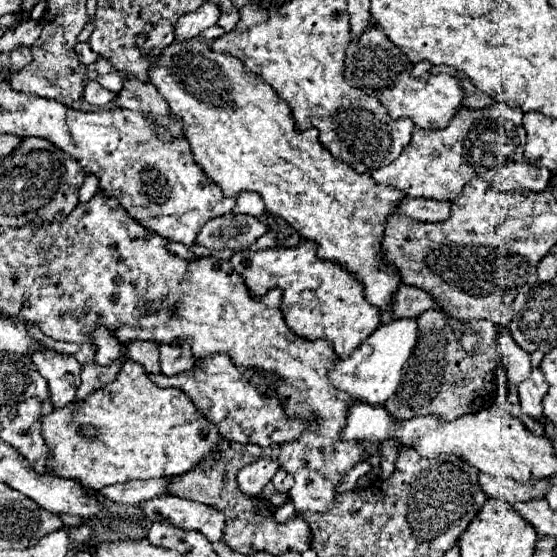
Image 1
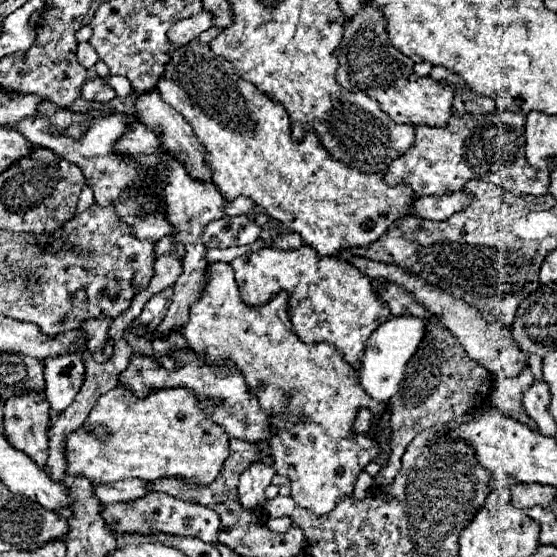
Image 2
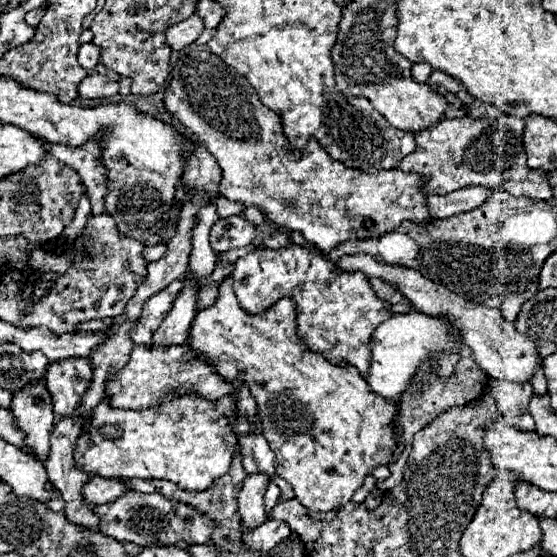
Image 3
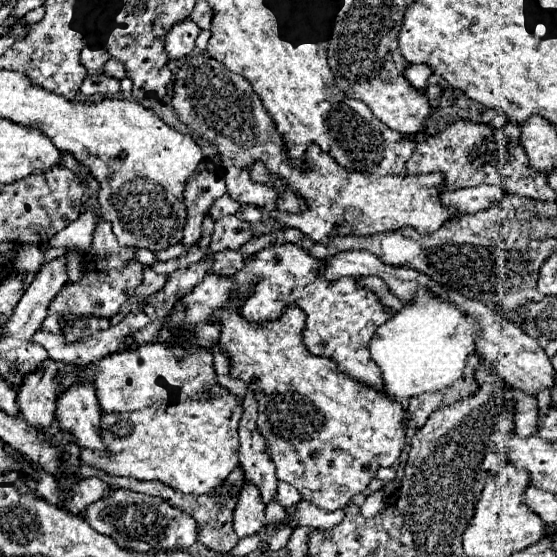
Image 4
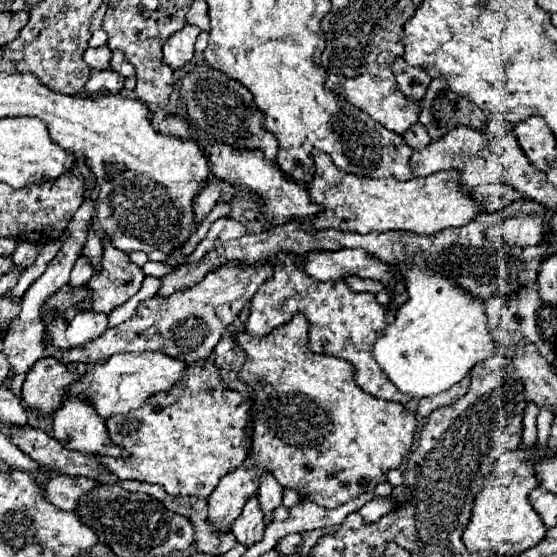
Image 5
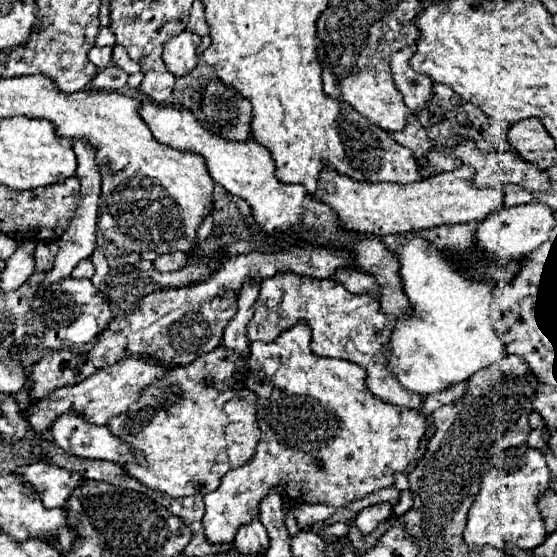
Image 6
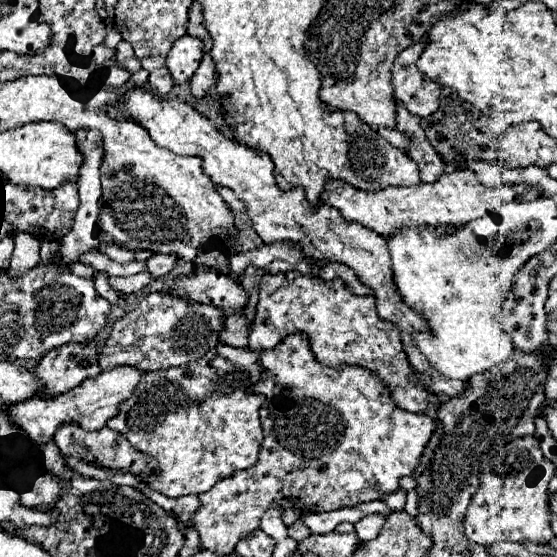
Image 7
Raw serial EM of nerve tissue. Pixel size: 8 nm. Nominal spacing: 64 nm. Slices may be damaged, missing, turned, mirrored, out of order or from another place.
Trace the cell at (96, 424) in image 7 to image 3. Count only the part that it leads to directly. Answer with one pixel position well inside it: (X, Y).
(152, 372)

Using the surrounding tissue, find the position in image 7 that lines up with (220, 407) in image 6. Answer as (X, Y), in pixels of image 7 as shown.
(220, 407)

